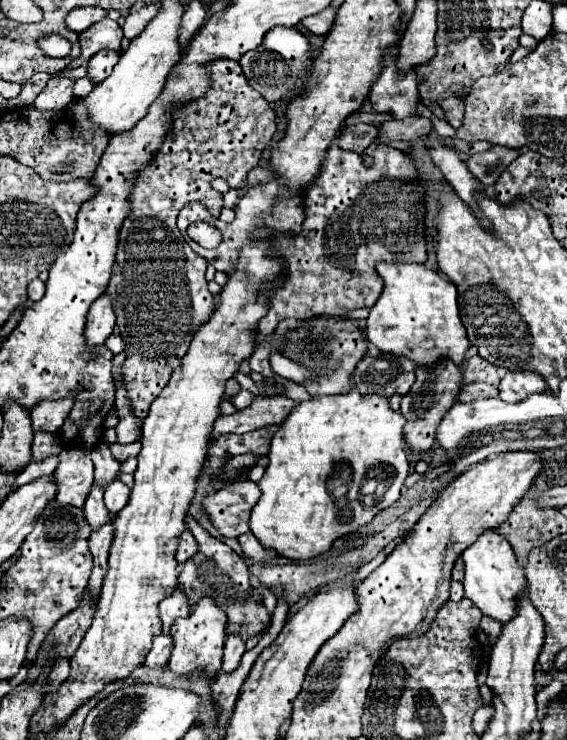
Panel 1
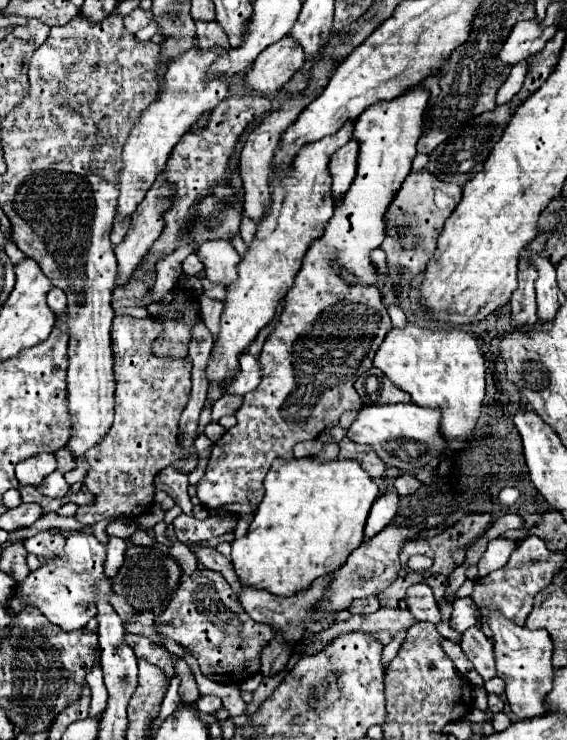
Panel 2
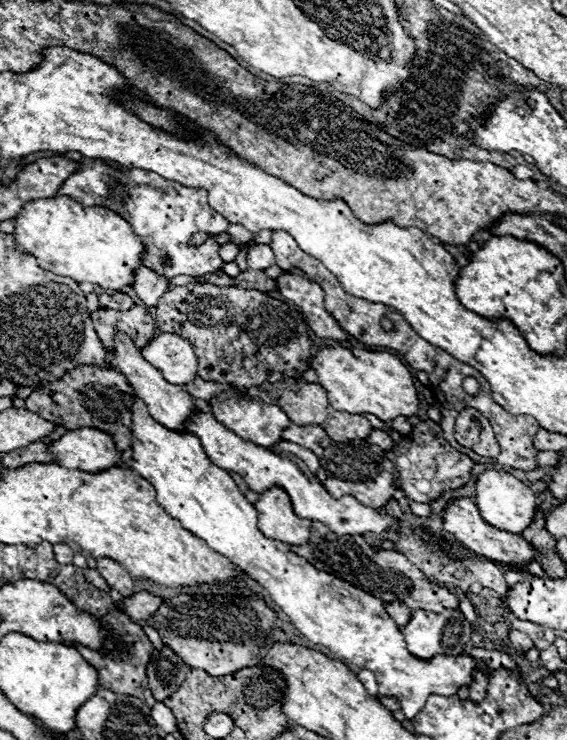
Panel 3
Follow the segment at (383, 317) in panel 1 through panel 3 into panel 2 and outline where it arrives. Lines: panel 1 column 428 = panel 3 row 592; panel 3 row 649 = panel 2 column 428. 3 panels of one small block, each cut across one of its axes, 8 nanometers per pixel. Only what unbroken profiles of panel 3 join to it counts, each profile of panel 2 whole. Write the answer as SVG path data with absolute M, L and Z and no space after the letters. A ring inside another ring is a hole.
M406 322L404 328L392 328L374 356L374 366L380 368L398 388L412 396L418 406L442 408L442 434L446 440L458 440L450 444L450 450L462 450L466 438L474 430L484 400L484 358L474 336L466 332L442 332L426 330L414 322Z

